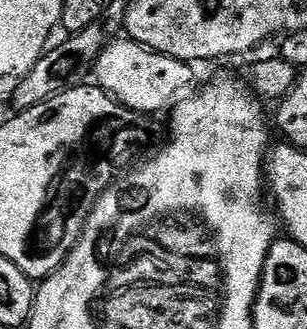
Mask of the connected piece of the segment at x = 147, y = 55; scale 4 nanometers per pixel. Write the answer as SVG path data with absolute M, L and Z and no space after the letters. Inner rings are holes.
M118 38L122 39L107 42L92 68L93 78L98 78L95 79L97 86L104 88L114 102L123 103L129 111L137 111L139 116L150 117L153 111L169 112L195 90L195 68L191 64L148 49L135 39Z

